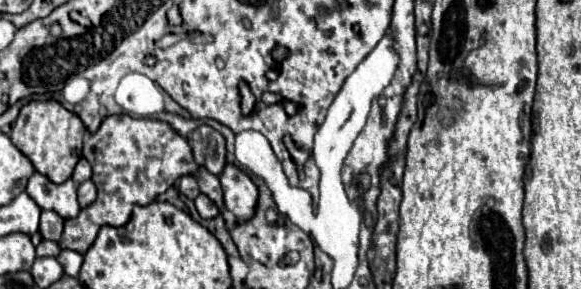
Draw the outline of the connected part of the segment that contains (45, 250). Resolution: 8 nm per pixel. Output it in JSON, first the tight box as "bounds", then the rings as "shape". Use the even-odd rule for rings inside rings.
{"bounds":[37,240,61,256],"shape":[[[41,240],[37,246],[37,256],[59,256],[61,248],[53,240]]]}

